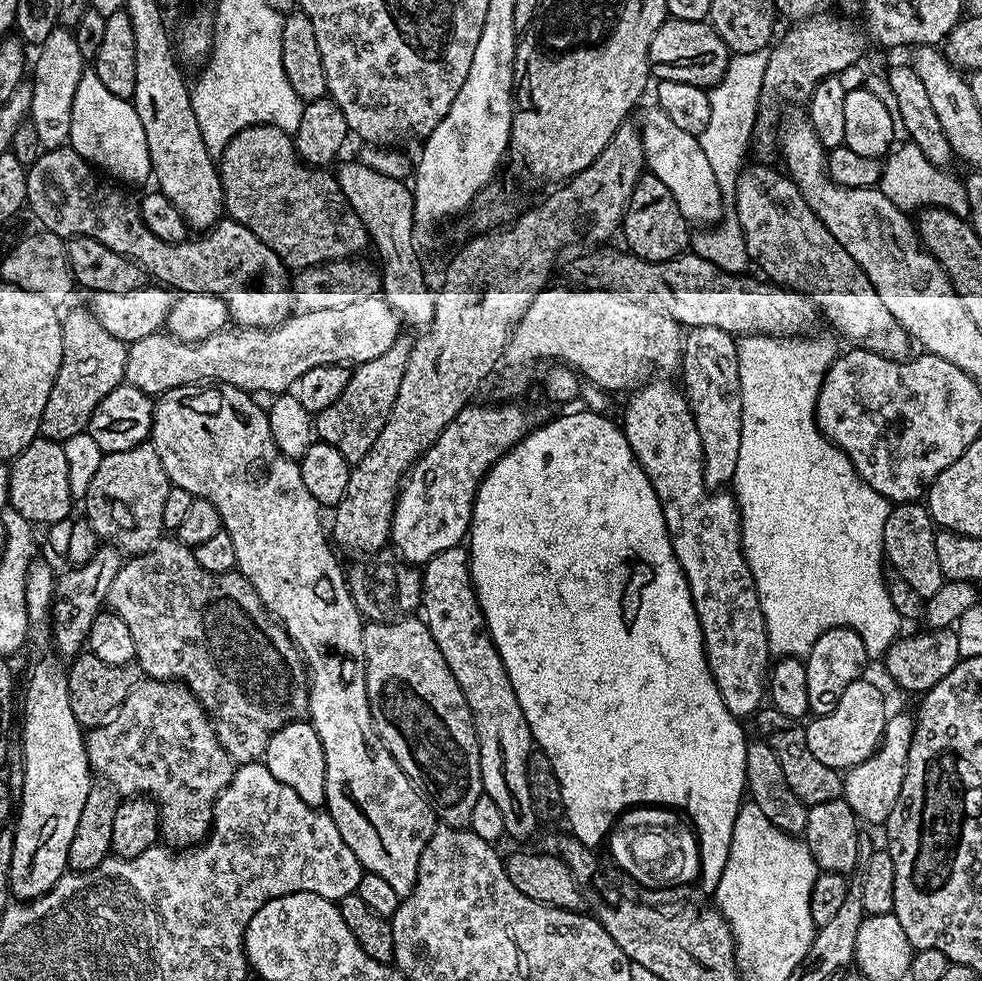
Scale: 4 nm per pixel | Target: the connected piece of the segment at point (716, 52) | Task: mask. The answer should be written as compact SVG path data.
M668 18L662 26L658 26L658 34L650 38L648 66L657 81L690 82L690 86L708 90L721 82L729 59L726 42L722 42L711 23L704 20Z

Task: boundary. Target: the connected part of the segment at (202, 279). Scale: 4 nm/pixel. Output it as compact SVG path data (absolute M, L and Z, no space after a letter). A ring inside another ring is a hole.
M71 146L41 151L37 160L28 166L26 171L28 173L26 204L29 209L32 207L33 214L40 219L39 227L43 231L53 232L63 238L73 236L94 238L102 242L102 246L110 246L114 254L122 254L133 260L157 285L167 286L181 293L205 292L222 298L222 302L228 307L228 314L233 325L242 328L275 328L276 325L283 323L293 315L294 301L289 269L280 261L278 254L274 254L274 250L266 246L266 242L262 242L249 228L242 226L236 220L221 218L213 228L197 235L195 237L197 240L189 238L182 244L162 242L162 238L155 236L146 226L146 222L142 222L139 203L135 199L131 200L123 192L123 187L117 186L111 179L101 175Z

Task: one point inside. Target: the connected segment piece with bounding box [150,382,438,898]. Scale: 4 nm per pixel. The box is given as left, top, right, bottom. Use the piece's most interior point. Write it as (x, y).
(215, 442)

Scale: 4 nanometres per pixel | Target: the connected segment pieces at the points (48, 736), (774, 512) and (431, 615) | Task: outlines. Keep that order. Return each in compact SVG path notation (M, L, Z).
M34 562L26 578L26 614L29 616L27 643L32 646L32 665L28 668L28 689L24 692L24 773L23 786L18 790L18 815L12 832L10 858L10 892L17 901L27 902L46 895L69 871L68 855L82 806L94 787L94 773L88 764L88 751L84 745L85 729L80 727L74 710L70 710L68 673L66 664L58 655L52 638L52 598L56 595L57 573L48 564Z
M744 334L737 339L738 382L742 394L742 442L738 446L738 470L734 470L731 487L734 489L736 505L740 508L740 537L744 547L744 560L750 566L750 574L754 578L754 586L758 590L758 598L762 606L762 614L766 622L768 635L768 651L773 657L795 656L807 657L808 652L818 642L822 634L831 628L849 628L862 638L869 657L880 658L888 651L892 641L901 635L902 621L898 610L894 610L894 602L890 600L886 583L886 557L884 555L884 531L886 518L892 513L893 505L878 490L874 490L854 470L850 458L837 444L824 437L816 424L816 403L822 382L835 362L838 347L828 336L805 334L802 336L753 336Z
M467 547L442 550L442 554L423 565L422 575L423 619L434 642L438 642L438 650L442 650L442 658L446 658L446 666L450 666L472 711L472 723L476 725L484 795L494 798L502 813L505 833L516 840L524 840L535 834L538 825L536 808L532 804L534 788L528 785L528 755L534 752L534 741L514 694L514 686L484 622L476 587L472 584Z

